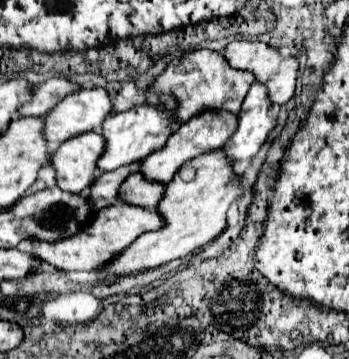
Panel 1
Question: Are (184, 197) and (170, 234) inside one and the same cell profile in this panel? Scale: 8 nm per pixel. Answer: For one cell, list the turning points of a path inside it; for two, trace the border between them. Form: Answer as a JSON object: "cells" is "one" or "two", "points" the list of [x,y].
{"cells":"one","points":[[177,216]]}

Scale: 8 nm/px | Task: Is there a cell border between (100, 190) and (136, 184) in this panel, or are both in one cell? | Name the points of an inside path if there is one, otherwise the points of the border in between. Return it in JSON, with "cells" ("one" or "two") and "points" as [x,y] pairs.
{"cells":"two","points":[[121,201],[119,195],[119,189],[121,188],[121,185],[125,182],[125,179],[127,177],[130,177],[133,173],[140,172]]}

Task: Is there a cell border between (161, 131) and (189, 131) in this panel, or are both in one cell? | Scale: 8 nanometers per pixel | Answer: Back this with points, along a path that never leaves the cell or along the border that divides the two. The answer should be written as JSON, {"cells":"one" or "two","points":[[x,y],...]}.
{"cells":"two","points":[[142,161],[151,153],[165,146],[169,137],[178,129],[178,124]]}

